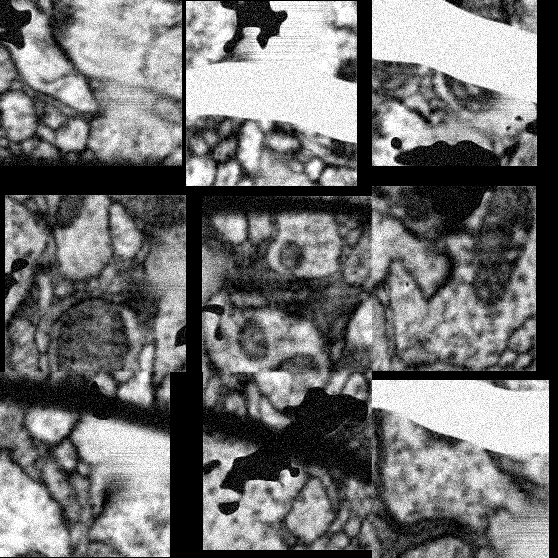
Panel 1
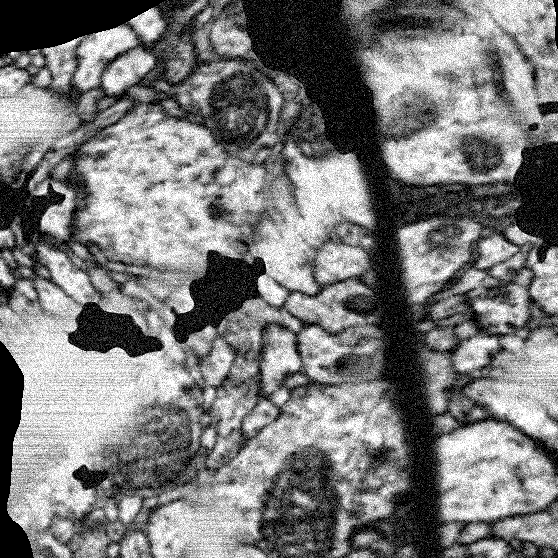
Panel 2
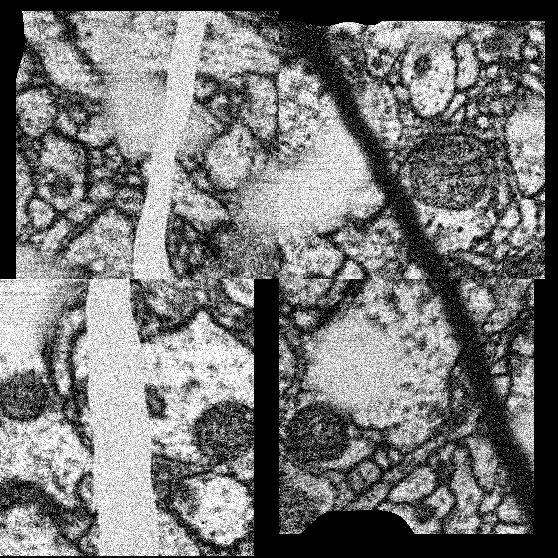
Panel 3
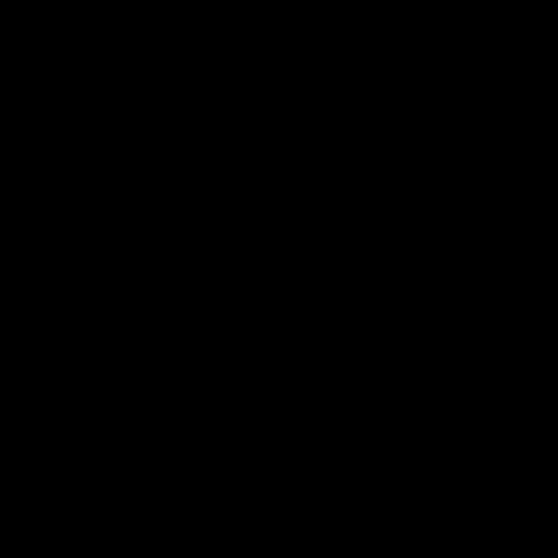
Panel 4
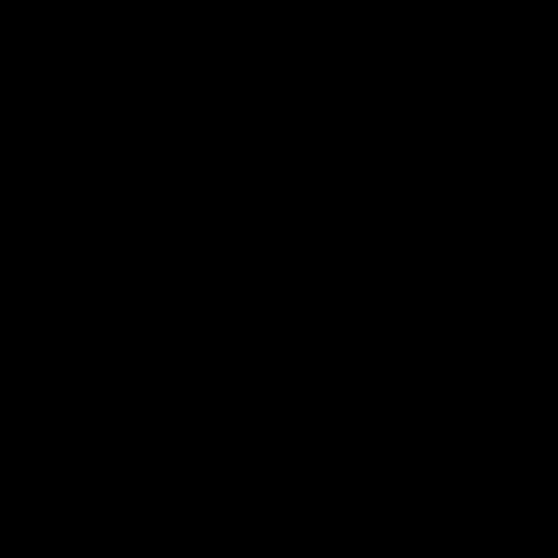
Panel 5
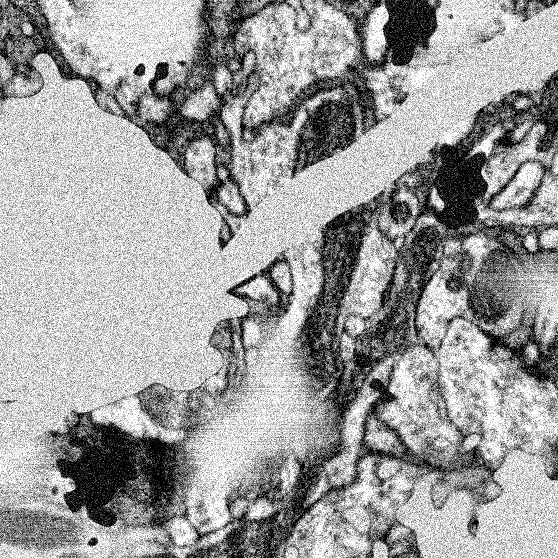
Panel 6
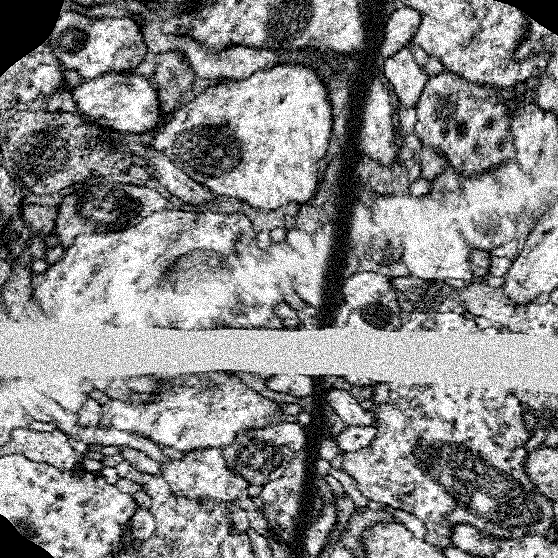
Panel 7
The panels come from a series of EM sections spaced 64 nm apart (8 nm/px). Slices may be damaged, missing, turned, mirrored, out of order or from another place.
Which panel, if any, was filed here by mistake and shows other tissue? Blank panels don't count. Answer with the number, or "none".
6

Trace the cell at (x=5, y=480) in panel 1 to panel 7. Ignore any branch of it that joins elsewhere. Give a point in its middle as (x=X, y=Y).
(x=259, y=141)

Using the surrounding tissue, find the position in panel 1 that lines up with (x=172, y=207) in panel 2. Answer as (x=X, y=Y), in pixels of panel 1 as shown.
(x=216, y=493)

